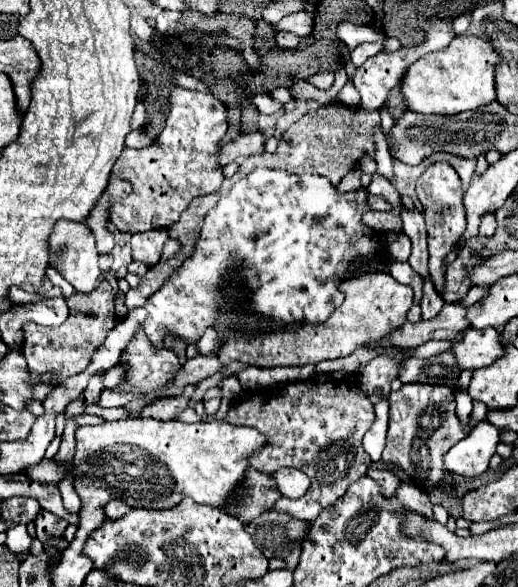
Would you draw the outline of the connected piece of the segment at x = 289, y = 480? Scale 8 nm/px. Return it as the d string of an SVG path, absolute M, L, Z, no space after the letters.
M280 469L276 471L276 475L272 475L278 483L278 489L284 497L288 499L298 499L300 495L304 495L310 487L310 479L306 473L298 471L298 469Z

